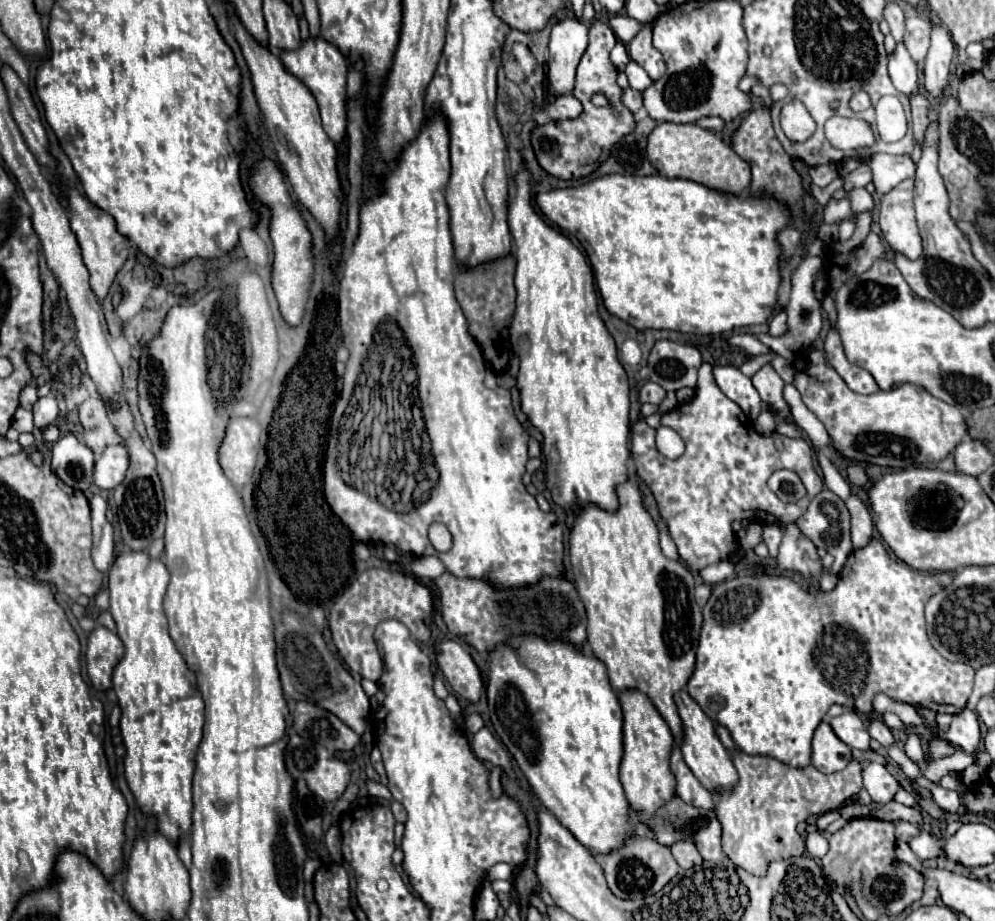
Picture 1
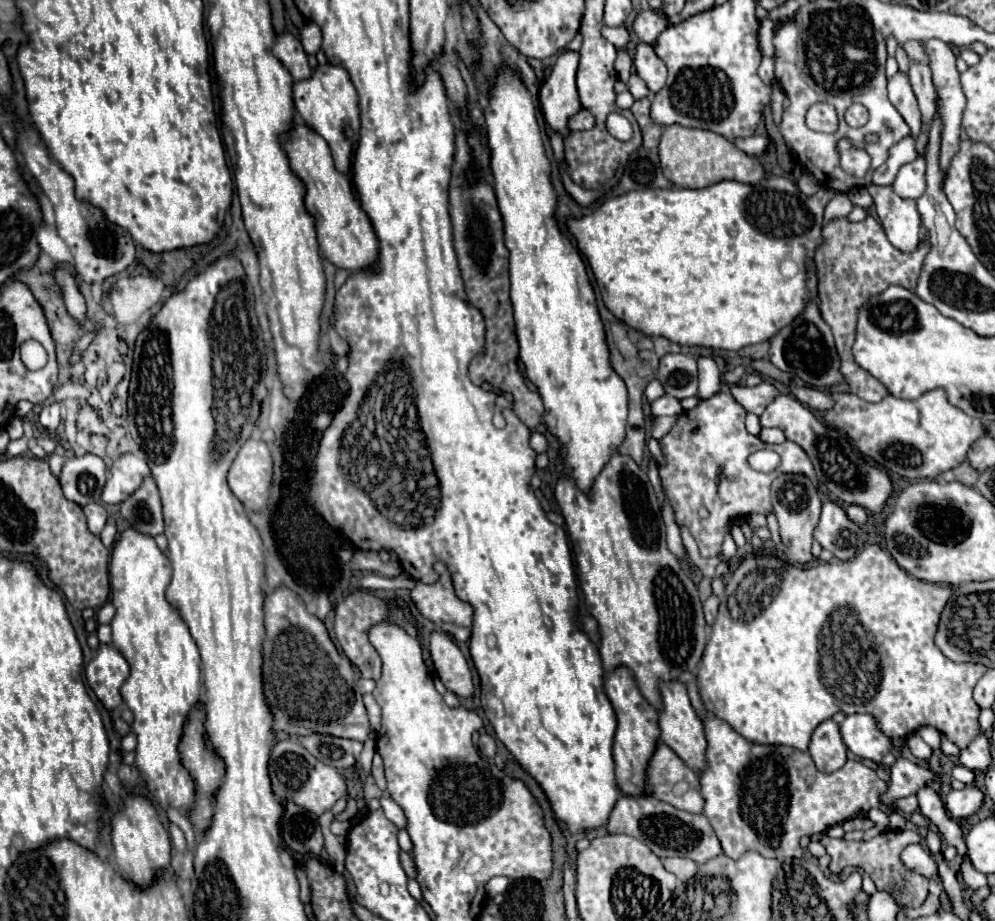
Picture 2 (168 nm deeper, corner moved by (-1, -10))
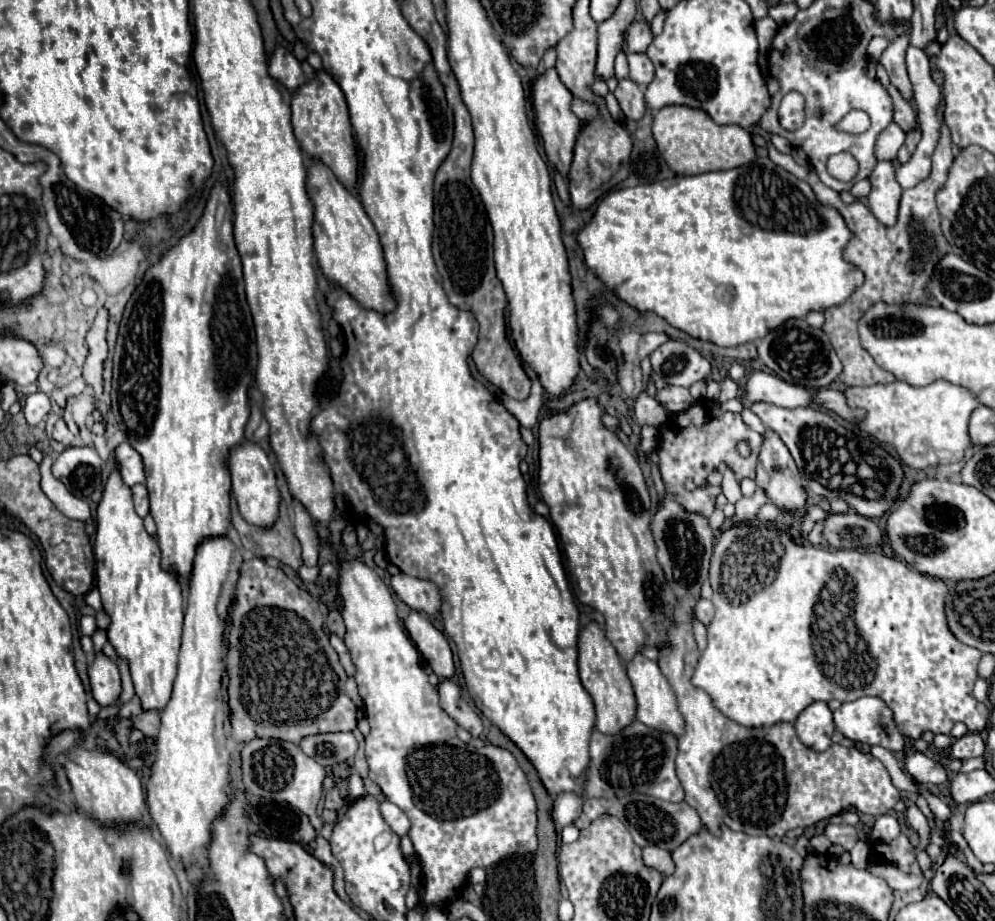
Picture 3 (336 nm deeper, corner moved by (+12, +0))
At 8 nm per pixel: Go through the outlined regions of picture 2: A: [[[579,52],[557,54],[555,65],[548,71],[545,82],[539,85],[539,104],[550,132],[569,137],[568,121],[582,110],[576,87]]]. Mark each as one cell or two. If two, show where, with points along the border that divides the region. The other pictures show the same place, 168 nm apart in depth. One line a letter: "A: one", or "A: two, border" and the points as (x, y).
A: one

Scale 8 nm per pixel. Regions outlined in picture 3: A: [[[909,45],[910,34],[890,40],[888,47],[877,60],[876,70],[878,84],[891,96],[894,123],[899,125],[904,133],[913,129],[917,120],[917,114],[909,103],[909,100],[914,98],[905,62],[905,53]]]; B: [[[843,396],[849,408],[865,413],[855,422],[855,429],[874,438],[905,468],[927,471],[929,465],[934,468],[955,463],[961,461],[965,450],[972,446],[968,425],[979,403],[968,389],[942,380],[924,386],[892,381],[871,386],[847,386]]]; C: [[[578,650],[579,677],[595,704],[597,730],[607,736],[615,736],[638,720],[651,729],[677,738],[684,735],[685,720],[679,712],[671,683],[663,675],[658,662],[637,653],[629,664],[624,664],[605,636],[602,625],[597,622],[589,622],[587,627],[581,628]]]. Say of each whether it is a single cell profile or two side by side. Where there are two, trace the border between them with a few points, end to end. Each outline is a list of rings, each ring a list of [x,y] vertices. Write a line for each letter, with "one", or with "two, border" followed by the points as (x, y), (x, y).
A: two, border (878, 64), (885, 70), (890, 82), (908, 100)
B: one
C: two, border (626, 664), (626, 674), (636, 702), (636, 719)

